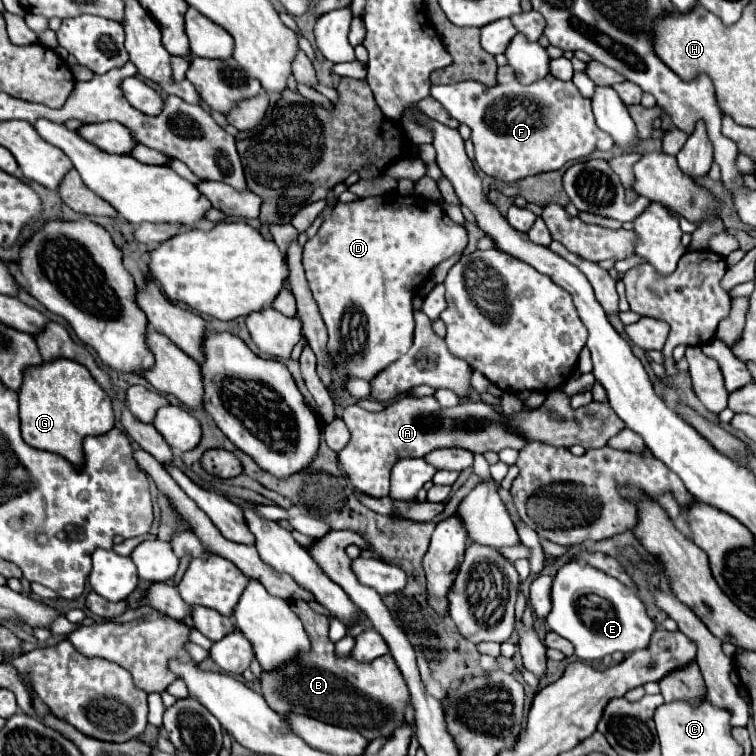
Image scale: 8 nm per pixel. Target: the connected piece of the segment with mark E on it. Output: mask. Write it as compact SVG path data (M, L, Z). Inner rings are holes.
M580 561L558 569L552 585L552 611L546 617L546 623L554 633L574 645L574 655L582 661L602 659L614 651L628 655L636 649L646 649L656 631L656 623L648 617L644 603L636 595L630 595L626 585ZM588 595L598 595L606 605L580 603L580 599L586 599Z

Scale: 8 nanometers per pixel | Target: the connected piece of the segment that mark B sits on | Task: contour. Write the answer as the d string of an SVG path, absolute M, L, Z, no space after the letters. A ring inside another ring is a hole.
M292 601L290 607L308 633L310 651L296 655L282 665L282 669L262 671L260 689L268 707L280 715L290 711L300 715L306 713L318 721L358 731L370 741L376 737L390 737L394 729L404 723L404 707L410 703L408 687L392 655L388 653L372 663L358 663L350 655L338 657L328 637L328 617L316 613L306 601Z

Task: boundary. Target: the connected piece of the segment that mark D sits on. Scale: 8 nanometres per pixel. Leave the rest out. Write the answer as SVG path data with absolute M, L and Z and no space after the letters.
M366 197L354 203L338 203L332 209L320 231L304 245L306 279L328 329L326 353L334 365L330 391L346 391L344 377L370 381L376 373L408 353L414 337L412 299L418 285L430 277L438 263L454 253L462 253L466 243L466 229L456 225L438 203L422 197Z

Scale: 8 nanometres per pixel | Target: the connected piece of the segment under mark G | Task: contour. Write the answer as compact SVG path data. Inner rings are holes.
M56 359L52 363L26 369L18 395L22 439L34 449L64 455L64 459L70 461L78 471L84 467L84 437L104 435L114 427L112 401L94 381L90 371L84 365L76 365L76 361Z

